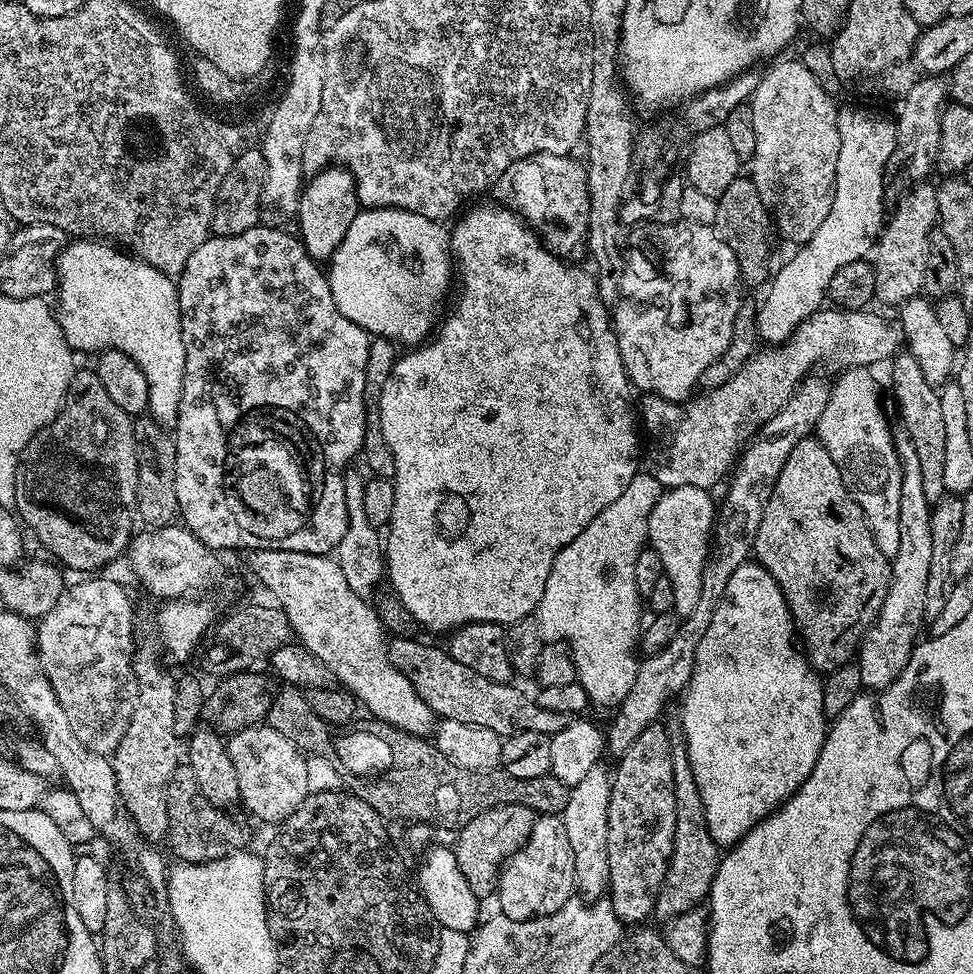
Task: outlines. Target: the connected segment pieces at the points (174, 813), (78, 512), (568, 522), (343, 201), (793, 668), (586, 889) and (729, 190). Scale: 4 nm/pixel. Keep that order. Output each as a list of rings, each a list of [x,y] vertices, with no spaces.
[[[186,762],[174,770],[170,782],[166,785],[166,802],[168,803],[167,843],[172,843],[172,852],[177,861],[186,864],[205,864],[231,852],[241,851],[248,840],[244,828],[232,817],[231,811],[206,802],[202,790],[198,790],[198,778]]]
[[[77,371],[59,414],[20,452],[16,465],[15,515],[27,531],[29,528],[40,539],[41,546],[49,552],[47,555],[57,556],[52,558],[65,569],[92,574],[95,568],[104,568],[111,560],[125,555],[134,535],[132,519],[135,521],[138,516],[138,458],[132,421],[133,417],[115,404],[110,394],[106,394],[106,386],[102,386],[95,371]]]
[[[500,207],[504,208],[476,208],[466,216],[461,215],[455,221],[455,223],[457,222],[456,229],[453,227],[450,232],[450,247],[454,253],[455,263],[458,265],[459,284],[461,280],[460,297],[457,298],[452,313],[445,320],[443,317],[439,321],[438,331],[431,339],[413,347],[411,350],[405,351],[408,353],[405,356],[403,353],[397,359],[382,386],[382,394],[380,395],[382,438],[386,438],[386,446],[390,446],[390,454],[394,454],[394,479],[392,480],[394,486],[394,514],[386,529],[386,576],[389,581],[392,579],[391,591],[396,593],[396,597],[400,599],[402,606],[406,606],[406,610],[410,610],[410,614],[416,619],[417,625],[421,629],[429,628],[432,632],[444,632],[443,634],[451,633],[457,628],[463,628],[465,624],[473,624],[474,622],[494,622],[495,624],[511,626],[518,623],[519,620],[531,617],[539,609],[540,599],[546,590],[546,578],[550,578],[550,566],[554,566],[556,555],[567,544],[574,542],[574,538],[578,538],[578,534],[582,534],[582,530],[586,530],[586,526],[590,526],[592,519],[603,508],[610,506],[610,502],[615,502],[617,498],[622,498],[622,494],[632,484],[632,479],[634,479],[638,471],[638,465],[636,465],[636,460],[638,464],[638,428],[634,423],[634,404],[628,401],[630,381],[628,372],[624,369],[622,354],[618,350],[616,332],[612,329],[610,308],[609,305],[602,302],[595,275],[591,271],[589,273],[583,272],[580,268],[567,268],[564,265],[567,263],[561,257],[553,254],[549,248],[545,248],[544,241],[525,221],[516,215],[511,207]]]
[[[329,166],[307,181],[300,193],[298,235],[304,241],[304,249],[309,252],[313,260],[331,261],[334,250],[338,250],[342,238],[346,238],[346,230],[350,230],[350,222],[354,222],[354,218],[361,210],[356,183],[347,168]]]
[[[749,562],[738,566],[738,570],[734,570],[734,574],[730,576],[725,596],[716,609],[710,627],[707,628],[706,635],[702,637],[702,642],[696,651],[696,665],[693,666],[688,686],[682,693],[684,713],[680,716],[680,724],[684,727],[682,729],[684,745],[690,758],[690,770],[694,770],[694,782],[698,782],[698,795],[702,797],[702,806],[706,810],[706,826],[710,826],[710,838],[714,838],[714,842],[721,849],[727,850],[739,842],[758,821],[786,803],[799,790],[800,784],[806,782],[806,778],[810,778],[810,770],[814,770],[814,762],[818,762],[818,754],[822,750],[824,738],[830,727],[822,706],[823,689],[821,677],[809,664],[807,655],[798,643],[796,622],[790,614],[788,603],[778,582],[774,582],[772,575],[760,564]]]
[[[597,766],[590,770],[590,774],[586,774],[586,778],[582,778],[582,782],[571,785],[571,789],[570,802],[566,802],[562,819],[566,826],[566,834],[570,838],[570,850],[574,850],[575,891],[584,898],[600,898],[608,892],[610,874],[610,858],[606,854],[606,830],[612,776],[609,769],[607,772],[604,766]]]
[[[747,175],[737,176],[717,199],[714,227],[726,246],[734,250],[734,258],[738,258],[740,278],[745,285],[767,285],[773,275],[774,263],[772,264],[772,244],[768,241],[768,224],[770,228],[770,213],[758,194],[758,186],[754,186],[754,182]]]

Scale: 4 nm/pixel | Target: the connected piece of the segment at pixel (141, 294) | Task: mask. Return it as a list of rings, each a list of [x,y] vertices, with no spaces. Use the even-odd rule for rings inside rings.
[[[76,238],[65,243],[56,259],[56,275],[60,292],[58,319],[66,342],[77,353],[99,354],[114,348],[134,358],[142,374],[146,374],[152,419],[165,426],[175,425],[186,366],[177,281],[146,261],[96,238]]]

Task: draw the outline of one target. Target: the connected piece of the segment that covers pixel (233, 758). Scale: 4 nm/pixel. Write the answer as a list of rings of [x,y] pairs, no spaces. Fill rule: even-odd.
[[[257,726],[231,733],[226,743],[230,762],[234,762],[234,770],[238,770],[240,804],[248,807],[258,819],[273,826],[294,815],[298,806],[302,806],[304,799],[310,795],[306,756],[294,746],[294,742],[270,726]]]

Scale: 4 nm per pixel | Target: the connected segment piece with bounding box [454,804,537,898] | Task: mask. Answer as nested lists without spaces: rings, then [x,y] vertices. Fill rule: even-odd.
[[[507,804],[478,814],[474,822],[466,822],[466,826],[459,829],[457,836],[460,837],[454,843],[458,870],[462,870],[462,878],[466,878],[467,885],[476,896],[487,898],[491,892],[493,895],[497,891],[501,868],[526,842],[536,818],[537,813],[531,808],[521,804]]]

